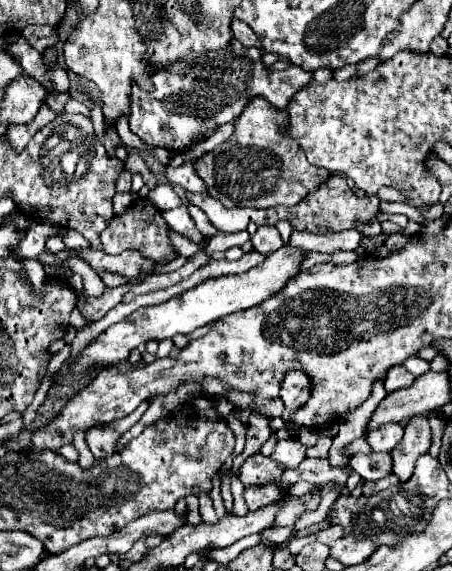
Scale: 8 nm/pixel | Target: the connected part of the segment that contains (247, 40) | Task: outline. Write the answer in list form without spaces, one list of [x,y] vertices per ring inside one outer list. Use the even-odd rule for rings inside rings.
[[[233,18],[233,32],[235,32],[235,38],[237,38],[239,42],[243,42],[245,46],[257,46],[257,48],[263,48],[261,38],[259,38],[245,22],[241,22],[241,20],[237,20],[237,18]]]

